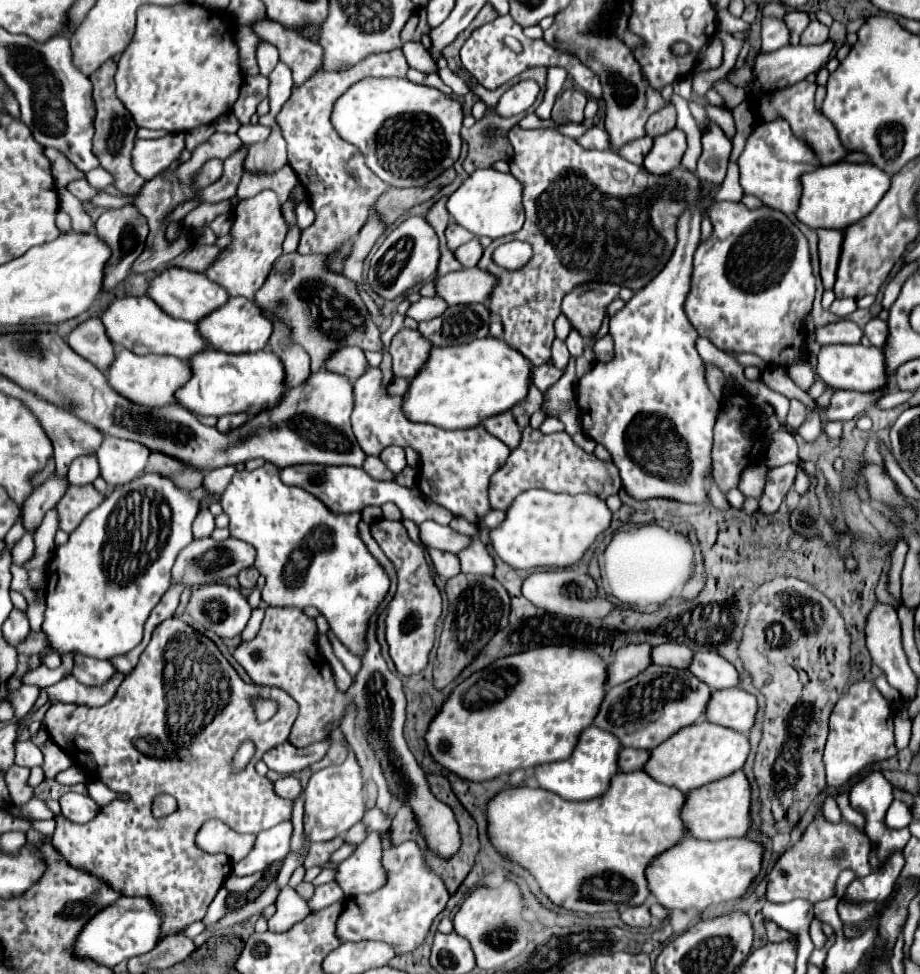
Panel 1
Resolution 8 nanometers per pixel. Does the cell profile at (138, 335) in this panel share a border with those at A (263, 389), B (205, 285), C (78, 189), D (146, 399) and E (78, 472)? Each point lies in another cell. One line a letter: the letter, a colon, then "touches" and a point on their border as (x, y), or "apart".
A: touches (197, 353)
B: touches (167, 313)
C: apart
D: touches (152, 354)
E: apart

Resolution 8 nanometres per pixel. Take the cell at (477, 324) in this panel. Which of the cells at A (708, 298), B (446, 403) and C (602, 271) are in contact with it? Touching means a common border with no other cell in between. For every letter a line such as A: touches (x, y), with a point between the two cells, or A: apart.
A: apart
B: touches (459, 344)
C: touches (489, 310)

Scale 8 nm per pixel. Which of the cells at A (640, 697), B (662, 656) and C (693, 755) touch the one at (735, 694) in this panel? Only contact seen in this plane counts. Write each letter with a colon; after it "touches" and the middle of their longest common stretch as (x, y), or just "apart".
A: touches (707, 704)
B: apart
C: touches (725, 727)

